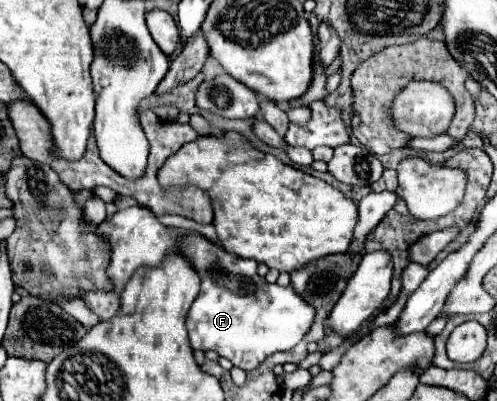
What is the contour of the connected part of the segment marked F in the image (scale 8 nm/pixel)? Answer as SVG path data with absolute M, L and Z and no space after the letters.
M134 206L118 210L98 224L98 234L110 246L108 278L112 282L112 290L88 292L82 294L82 300L100 320L116 316L124 286L138 268L160 266L164 256L174 252L186 258L200 276L200 294L192 302L186 318L186 328L194 350L216 350L234 366L254 370L270 354L294 348L314 322L314 308L308 306L294 290L268 284L256 272L256 262L236 258L236 254L228 254L220 244L196 232L164 226L148 208Z

